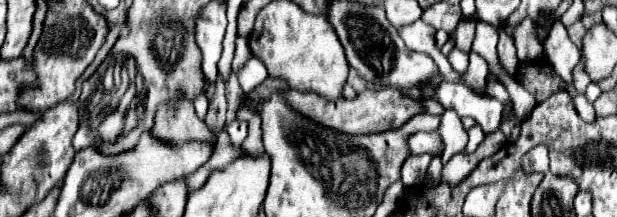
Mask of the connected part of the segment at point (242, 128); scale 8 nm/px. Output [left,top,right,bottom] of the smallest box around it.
[226,120,248,148]

